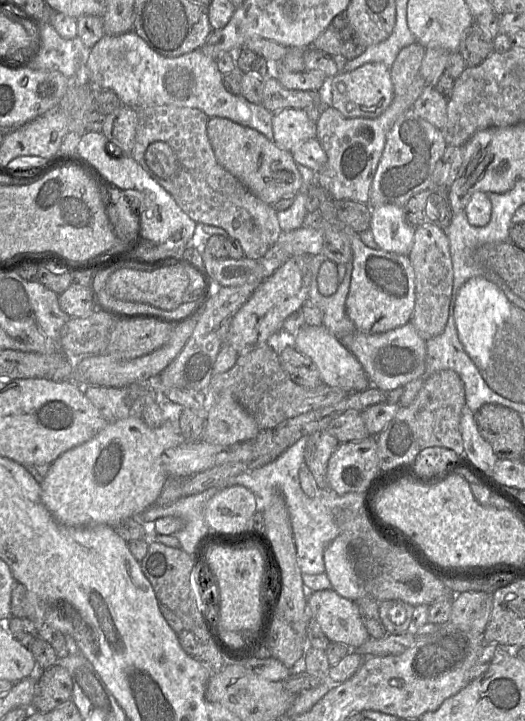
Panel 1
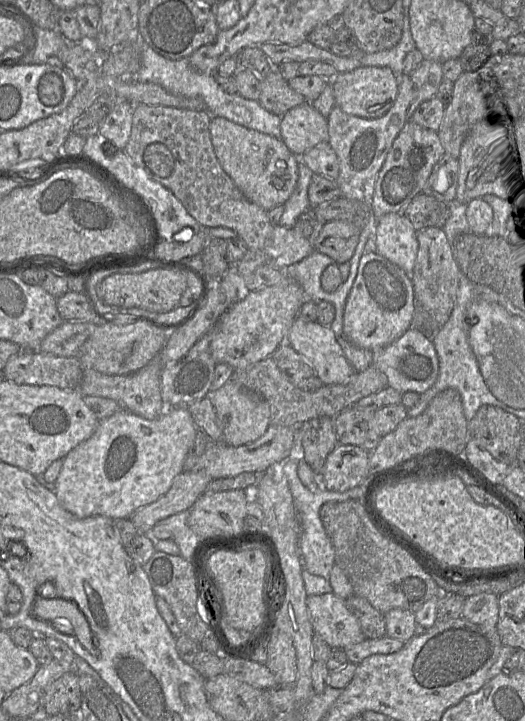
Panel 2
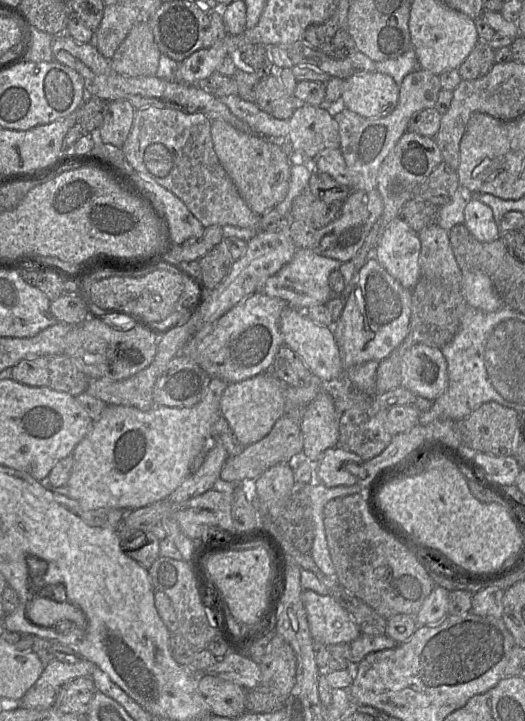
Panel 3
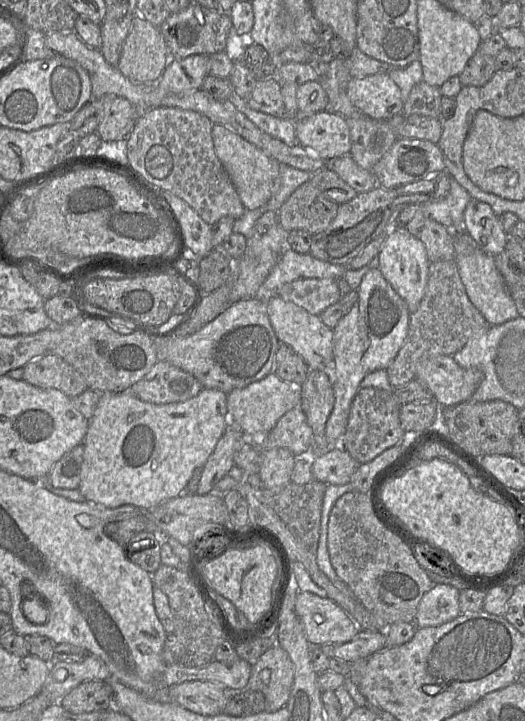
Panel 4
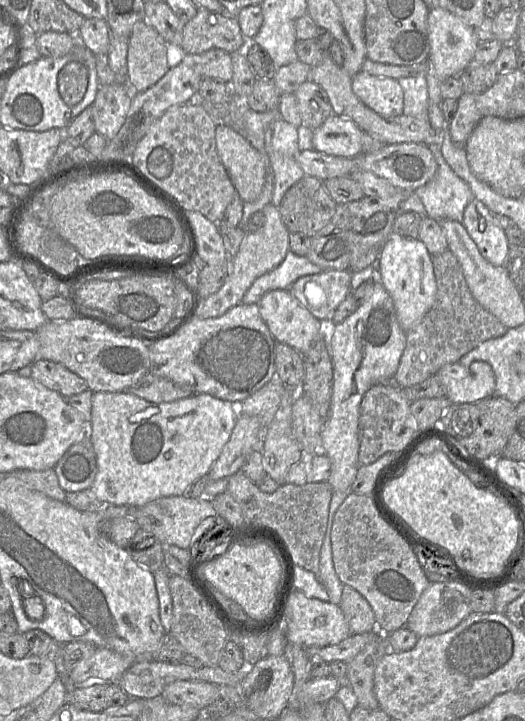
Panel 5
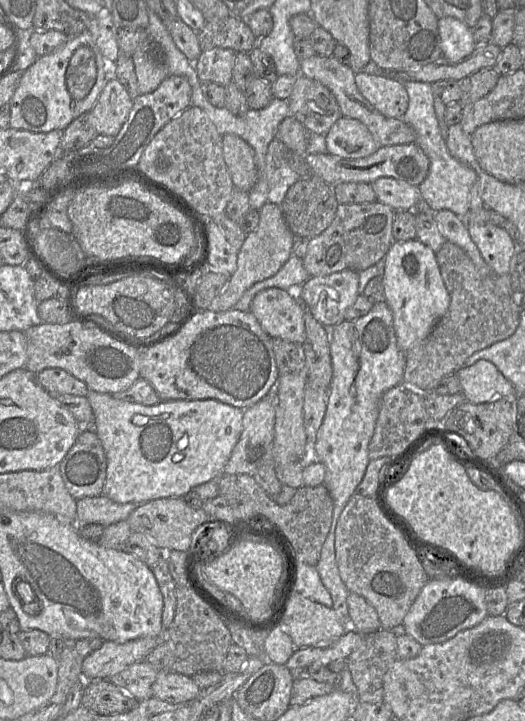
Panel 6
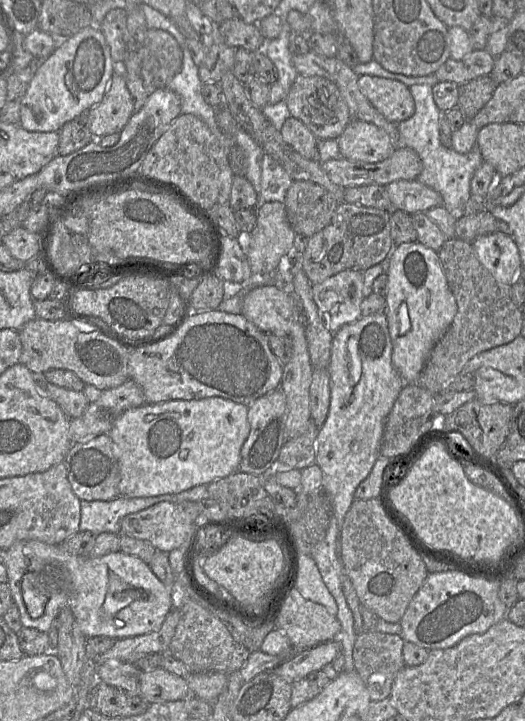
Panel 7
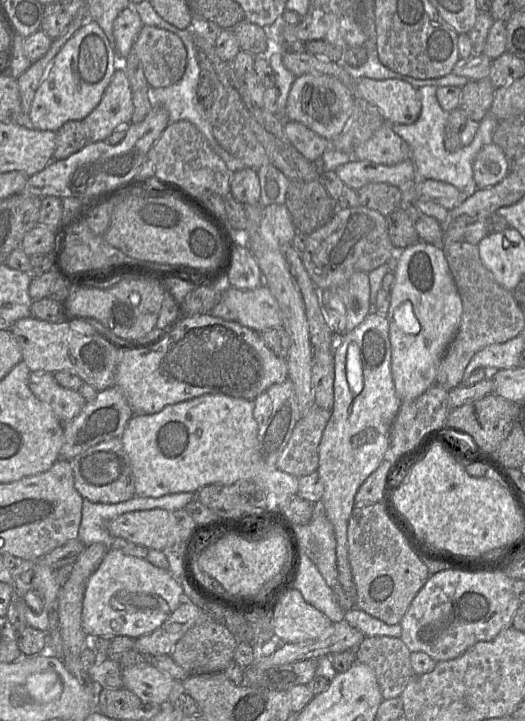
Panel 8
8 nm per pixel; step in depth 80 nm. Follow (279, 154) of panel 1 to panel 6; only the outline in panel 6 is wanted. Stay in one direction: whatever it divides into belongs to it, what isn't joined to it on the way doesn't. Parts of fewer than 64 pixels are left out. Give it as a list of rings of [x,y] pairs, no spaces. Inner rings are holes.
[[[235,134],[222,136],[223,157],[236,189],[249,192],[258,178],[254,149]]]

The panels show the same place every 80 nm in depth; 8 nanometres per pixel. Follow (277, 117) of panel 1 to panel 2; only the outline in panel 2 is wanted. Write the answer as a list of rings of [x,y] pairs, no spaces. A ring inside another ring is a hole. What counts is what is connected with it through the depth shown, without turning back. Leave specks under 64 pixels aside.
[[[311,102],[287,111],[281,117],[281,139],[298,157],[321,142],[329,141],[327,117],[318,112]]]

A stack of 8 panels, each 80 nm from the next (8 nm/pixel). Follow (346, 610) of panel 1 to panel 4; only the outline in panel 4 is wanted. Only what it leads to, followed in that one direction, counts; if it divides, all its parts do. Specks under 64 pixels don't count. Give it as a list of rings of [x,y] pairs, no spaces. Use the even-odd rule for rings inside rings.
[[[310,592],[297,593],[295,611],[312,647],[348,642],[361,630],[336,602]]]

